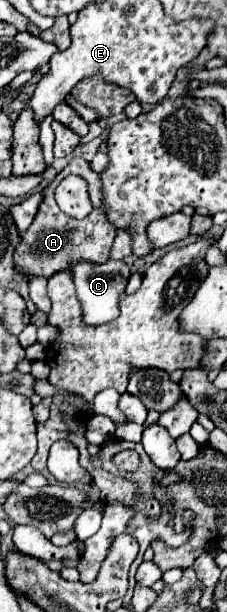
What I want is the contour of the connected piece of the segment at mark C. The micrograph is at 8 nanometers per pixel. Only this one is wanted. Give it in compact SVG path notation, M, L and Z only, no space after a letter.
M72 260L70 262L70 274L76 286L76 296L82 306L84 322L90 326L106 324L112 322L120 316L120 296L126 290L128 278L130 278L130 268L122 260L108 260L104 264L88 262L88 260Z

